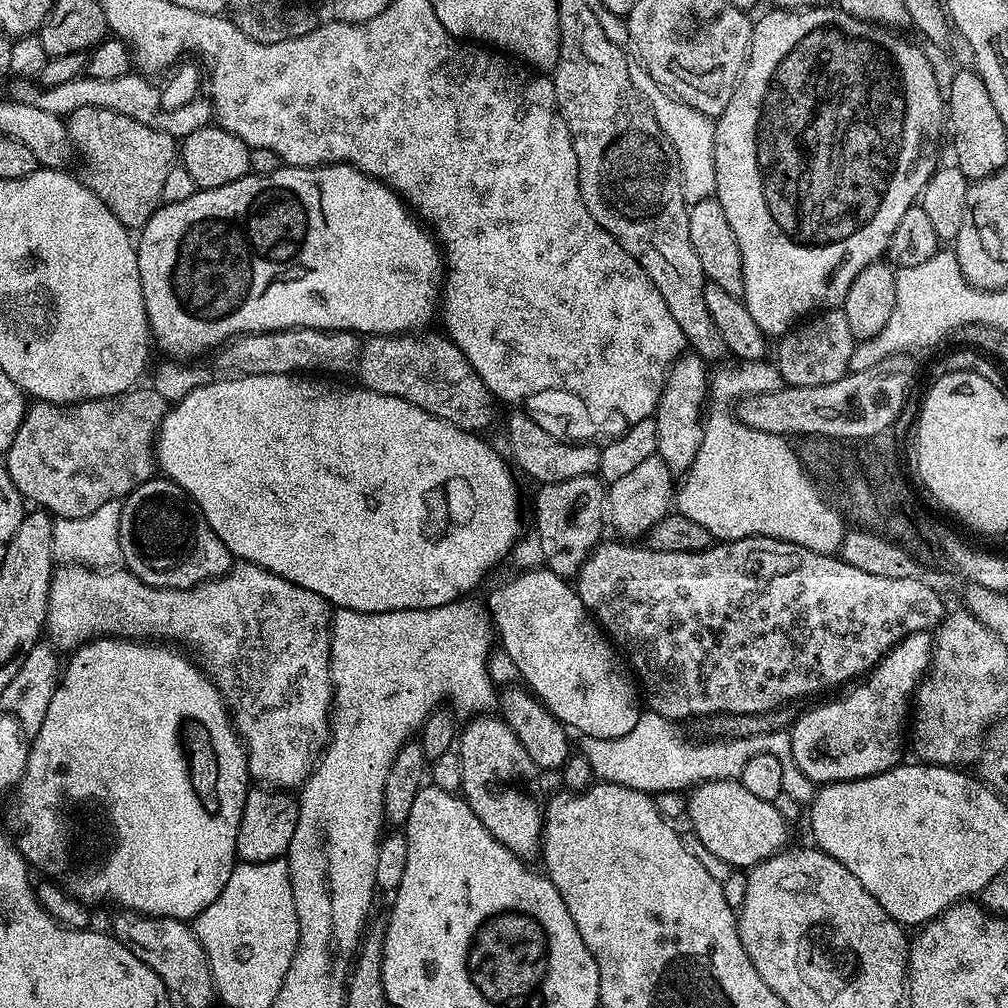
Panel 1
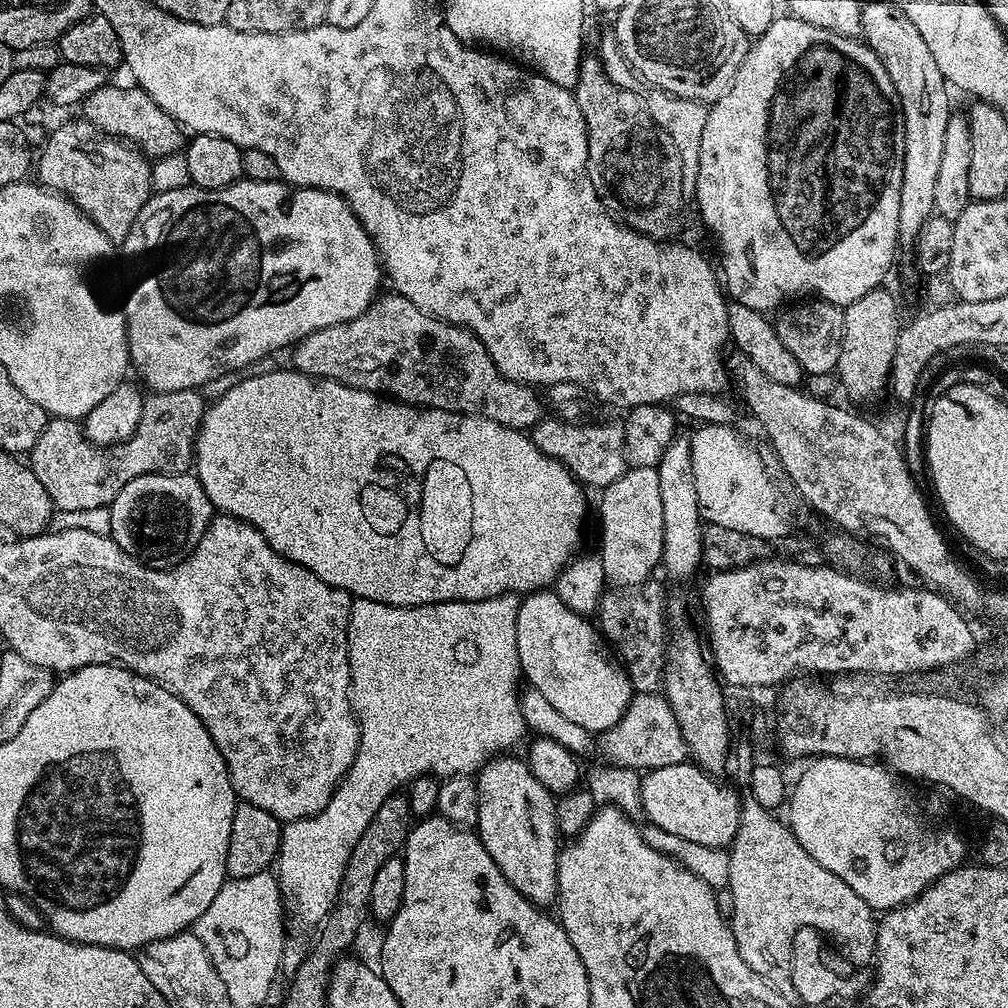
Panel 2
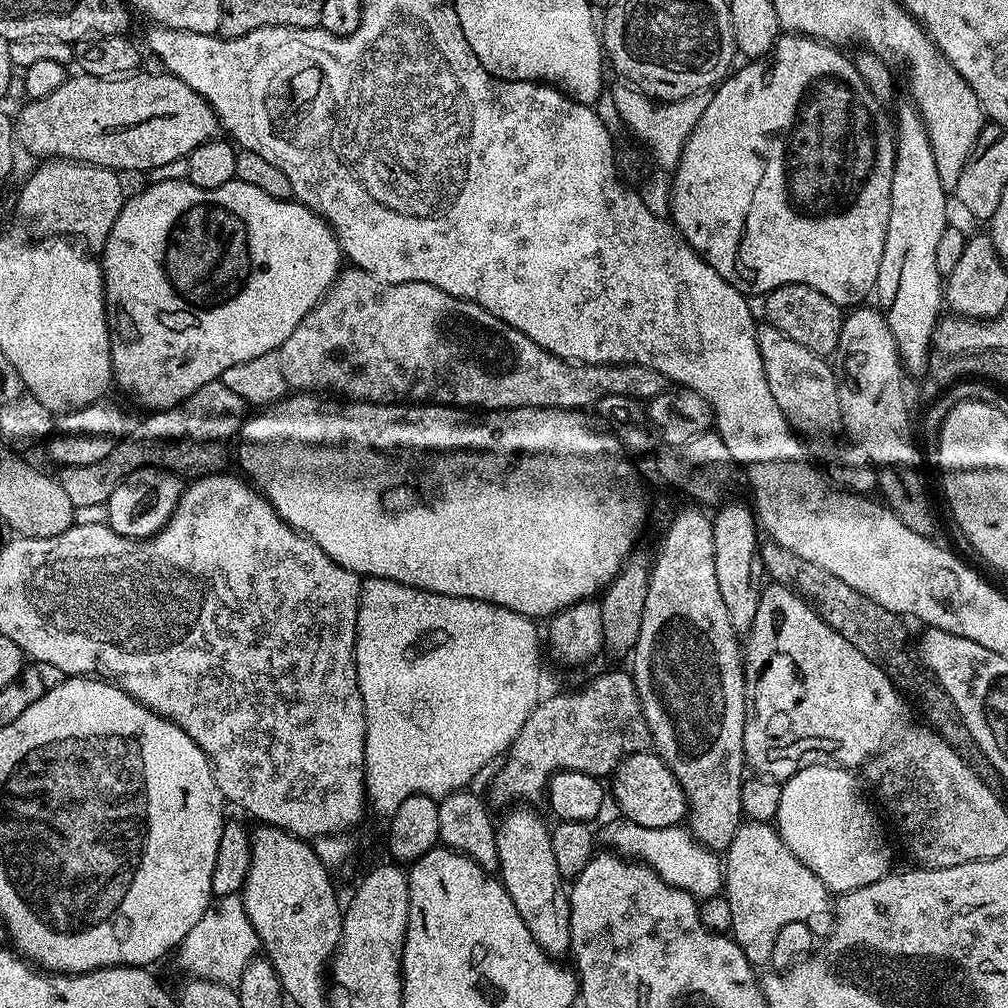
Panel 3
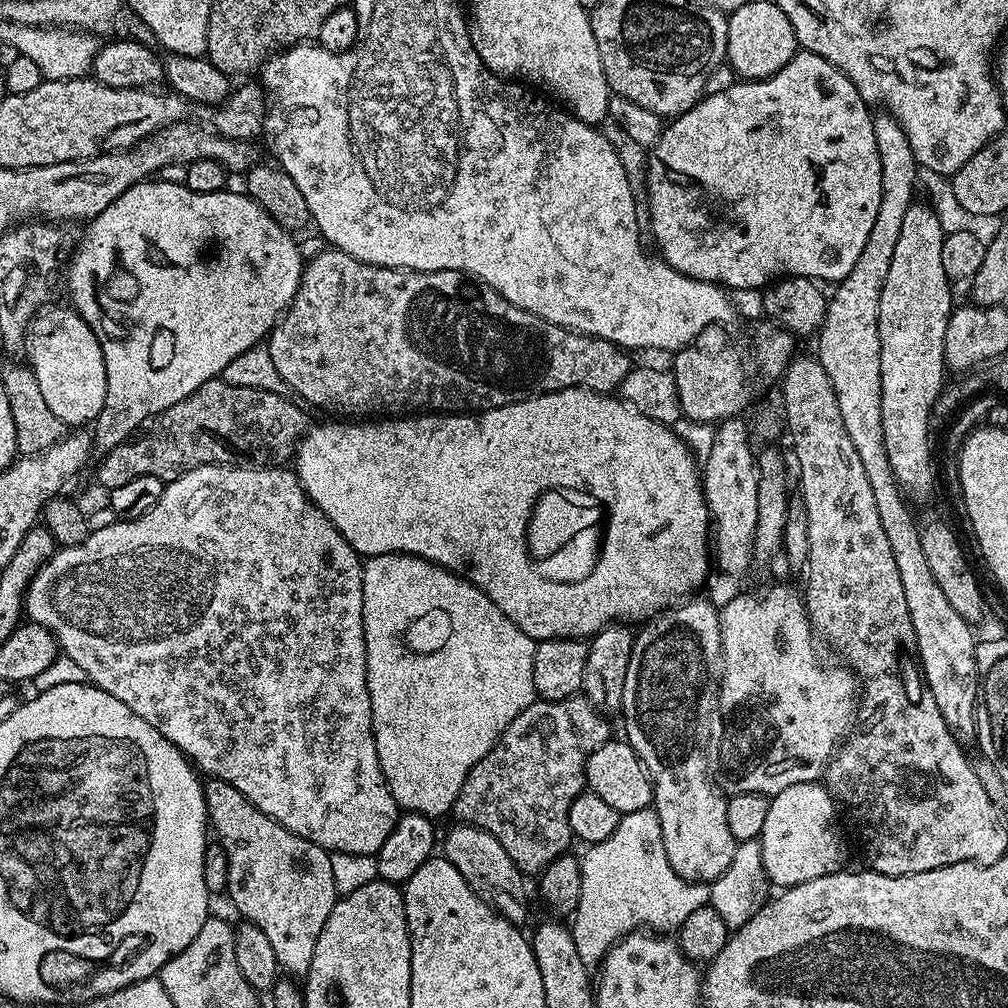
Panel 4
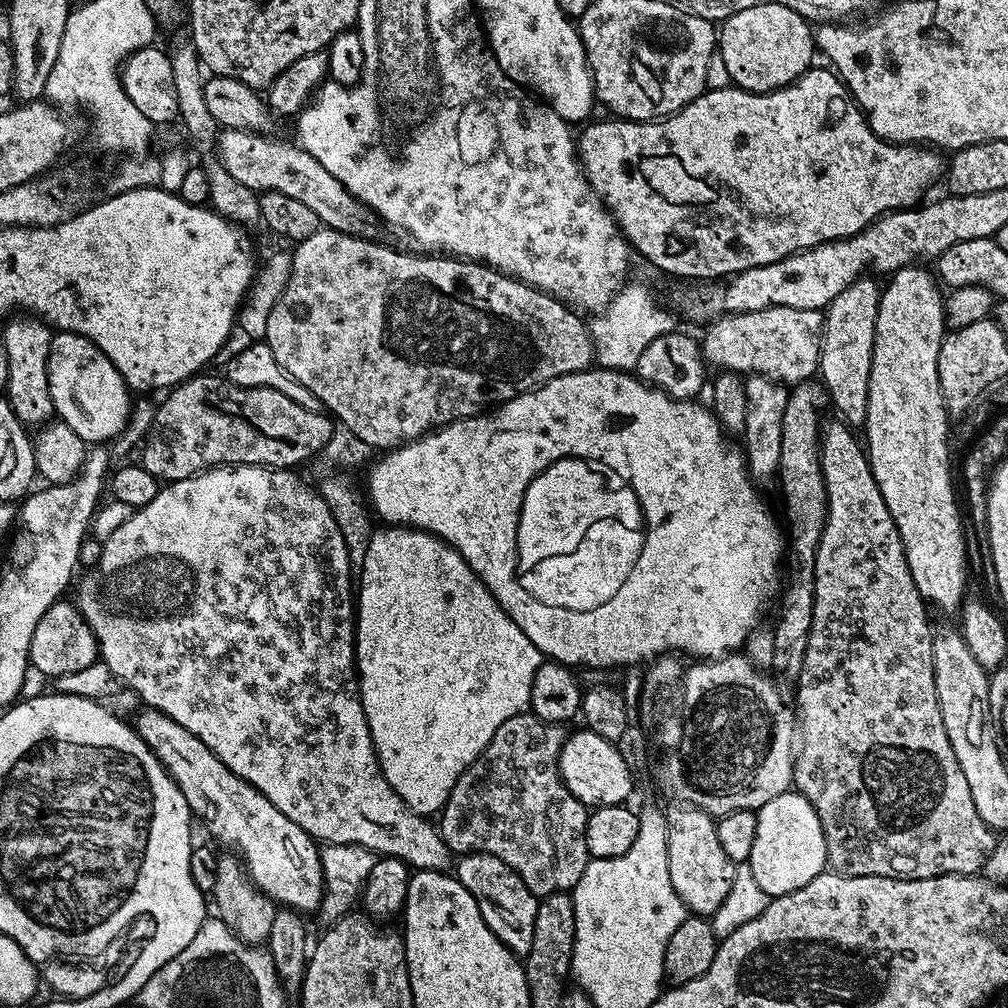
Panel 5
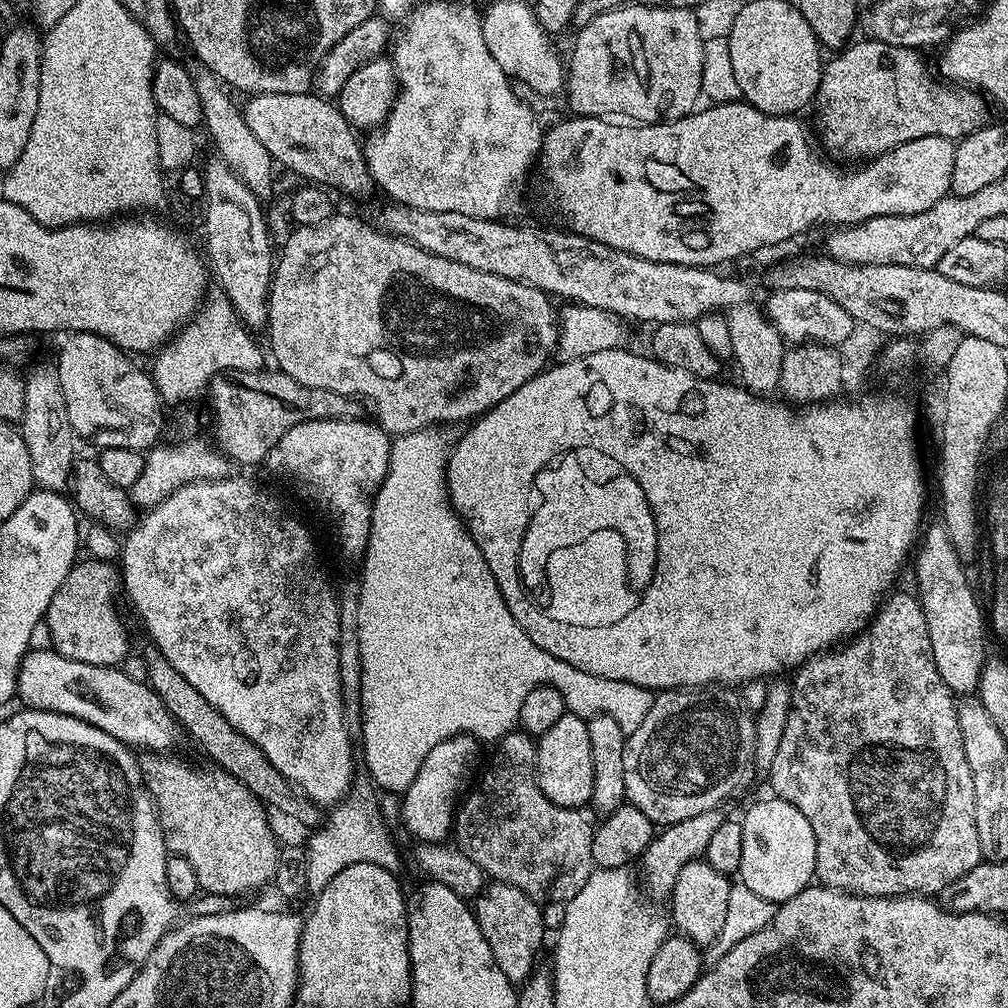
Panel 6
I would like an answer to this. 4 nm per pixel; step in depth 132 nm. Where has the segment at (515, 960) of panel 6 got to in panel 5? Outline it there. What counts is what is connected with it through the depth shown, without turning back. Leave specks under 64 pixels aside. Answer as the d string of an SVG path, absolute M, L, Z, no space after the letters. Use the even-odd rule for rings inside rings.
M470 852L459 857L454 869L456 879L474 894L474 902L490 930L504 943L515 956L525 957L534 943L534 914L538 914L538 897L534 895L518 878L502 858L494 858L494 854Z

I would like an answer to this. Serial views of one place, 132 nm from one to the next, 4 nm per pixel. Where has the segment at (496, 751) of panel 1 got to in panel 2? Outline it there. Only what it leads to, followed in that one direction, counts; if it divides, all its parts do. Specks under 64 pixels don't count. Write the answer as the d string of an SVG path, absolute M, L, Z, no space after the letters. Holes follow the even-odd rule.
M501 754L486 761L480 771L475 773L476 789L478 790L478 818L474 825L482 846L486 846L486 854L494 858L494 866L502 870L506 882L518 890L534 905L549 906L557 903L558 894L558 862L560 861L561 837L556 826L556 800L551 792L534 778L528 769L527 759L520 760L516 754Z

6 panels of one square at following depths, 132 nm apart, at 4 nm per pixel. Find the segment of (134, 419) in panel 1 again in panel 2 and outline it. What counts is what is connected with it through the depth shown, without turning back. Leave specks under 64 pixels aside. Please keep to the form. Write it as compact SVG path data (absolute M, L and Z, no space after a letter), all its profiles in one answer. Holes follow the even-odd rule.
M195 388L149 395L144 401L138 430L126 442L98 448L84 437L81 425L74 420L49 419L30 453L30 467L52 499L53 509L91 510L109 507L118 490L134 478L161 472L188 472L196 454L196 435L204 421L206 401Z

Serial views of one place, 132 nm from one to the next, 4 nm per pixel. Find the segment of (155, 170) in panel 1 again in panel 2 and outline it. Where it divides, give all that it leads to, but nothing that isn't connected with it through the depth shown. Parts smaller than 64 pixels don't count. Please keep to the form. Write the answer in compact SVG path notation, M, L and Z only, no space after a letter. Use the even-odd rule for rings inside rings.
M83 118L60 124L48 136L34 164L39 183L73 200L113 242L123 245L134 218L146 206L153 189L149 157L135 144L115 136L105 136Z

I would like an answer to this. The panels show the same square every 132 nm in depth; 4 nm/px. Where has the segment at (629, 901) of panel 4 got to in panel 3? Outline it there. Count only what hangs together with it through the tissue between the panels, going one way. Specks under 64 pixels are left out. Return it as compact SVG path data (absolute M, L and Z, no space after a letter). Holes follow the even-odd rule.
M624 817L607 824L600 833L601 843L619 855L646 864L655 870L668 885L684 888L698 900L717 896L723 889L723 861L704 844L693 839L685 827L646 827Z

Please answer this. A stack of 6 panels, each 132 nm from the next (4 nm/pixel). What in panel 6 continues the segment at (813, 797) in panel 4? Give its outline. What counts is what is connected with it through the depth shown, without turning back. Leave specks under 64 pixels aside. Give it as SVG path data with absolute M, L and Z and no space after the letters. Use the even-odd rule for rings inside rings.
M769 796L754 803L741 817L742 865L739 881L772 903L781 904L813 883L816 875L816 839L802 810Z

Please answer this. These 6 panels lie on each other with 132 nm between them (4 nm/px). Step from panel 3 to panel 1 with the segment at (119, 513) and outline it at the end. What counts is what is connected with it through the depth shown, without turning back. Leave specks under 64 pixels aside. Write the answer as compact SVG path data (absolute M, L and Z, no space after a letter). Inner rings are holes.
M167 478L147 480L124 497L121 506L120 544L123 567L133 572L144 584L155 588L193 588L214 580L217 576L224 576L234 566L232 553L226 550L218 534L210 530L199 506L174 481Z

